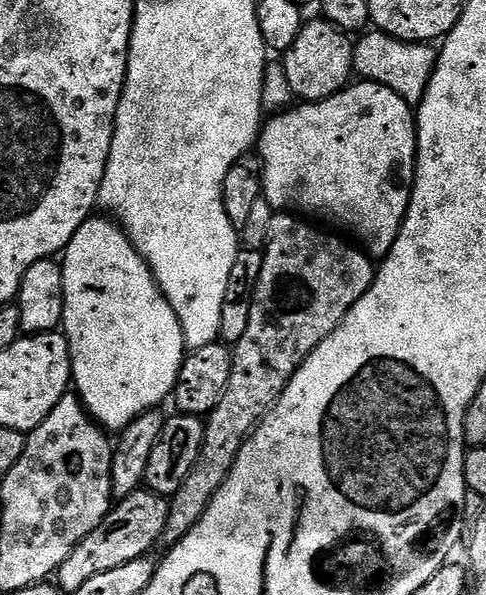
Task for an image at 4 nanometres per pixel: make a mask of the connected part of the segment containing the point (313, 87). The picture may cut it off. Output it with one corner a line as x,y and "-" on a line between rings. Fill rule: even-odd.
305,21
298,40
287,51
283,64
289,76
290,88
297,99
304,102
321,102
334,96
354,78
353,47
354,42
335,21

